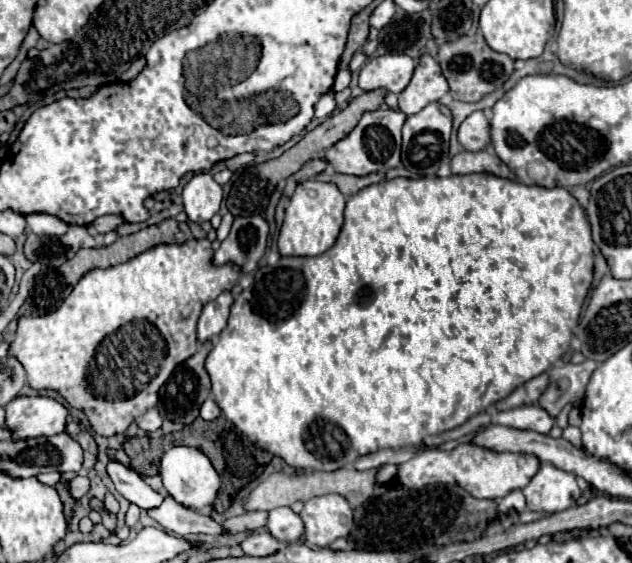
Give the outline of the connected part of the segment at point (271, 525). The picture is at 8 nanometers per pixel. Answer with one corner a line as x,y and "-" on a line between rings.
277,507
269,511
267,529
275,539
285,543
295,543
303,535
303,521
289,507

